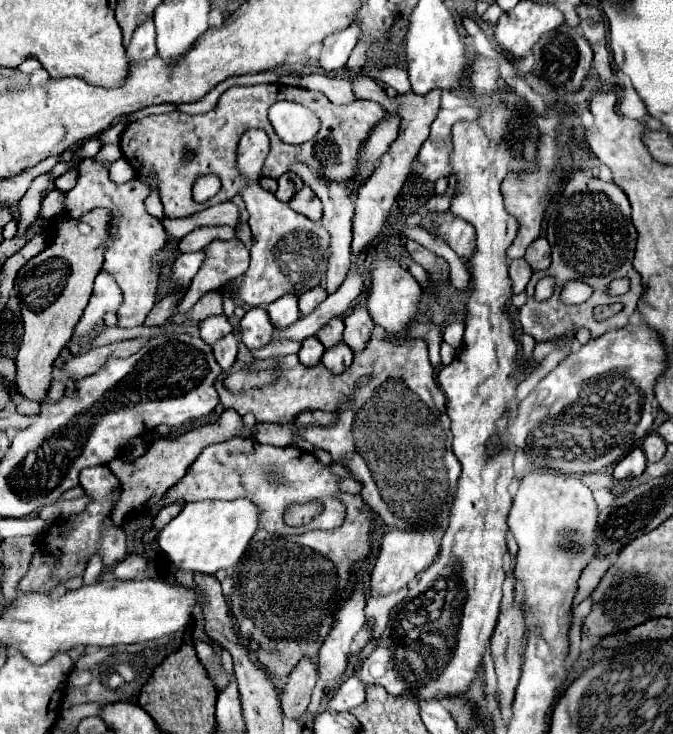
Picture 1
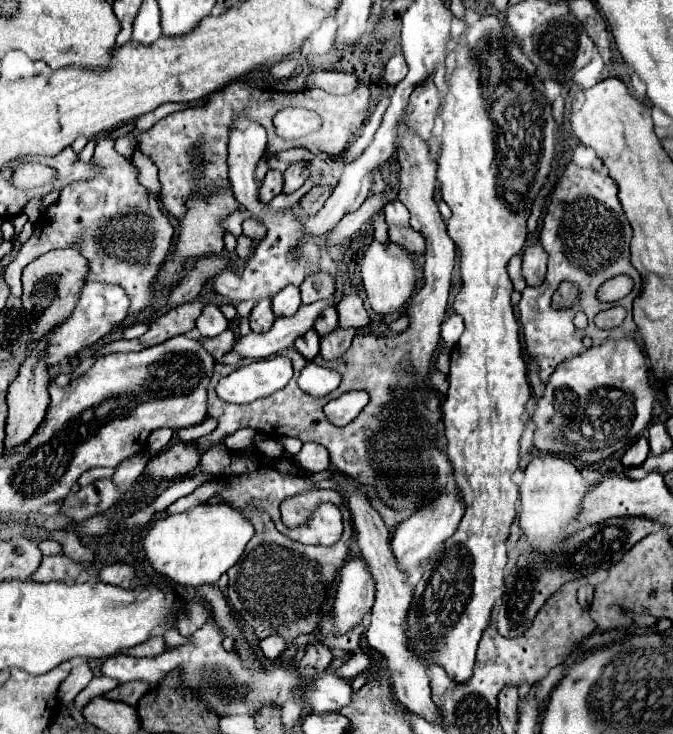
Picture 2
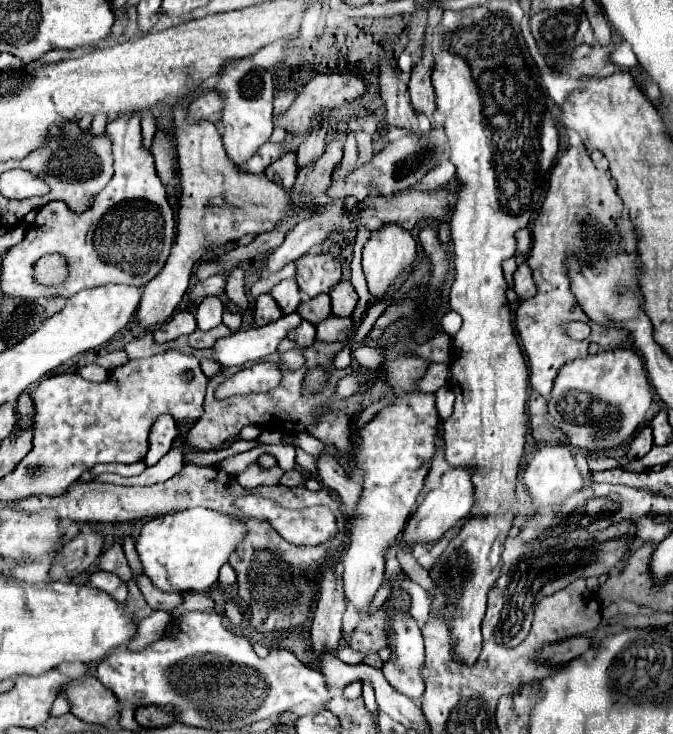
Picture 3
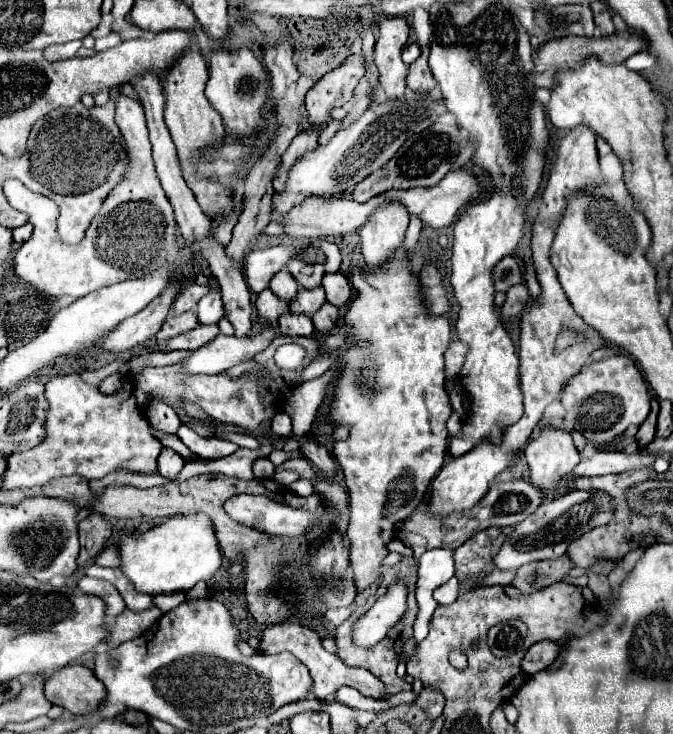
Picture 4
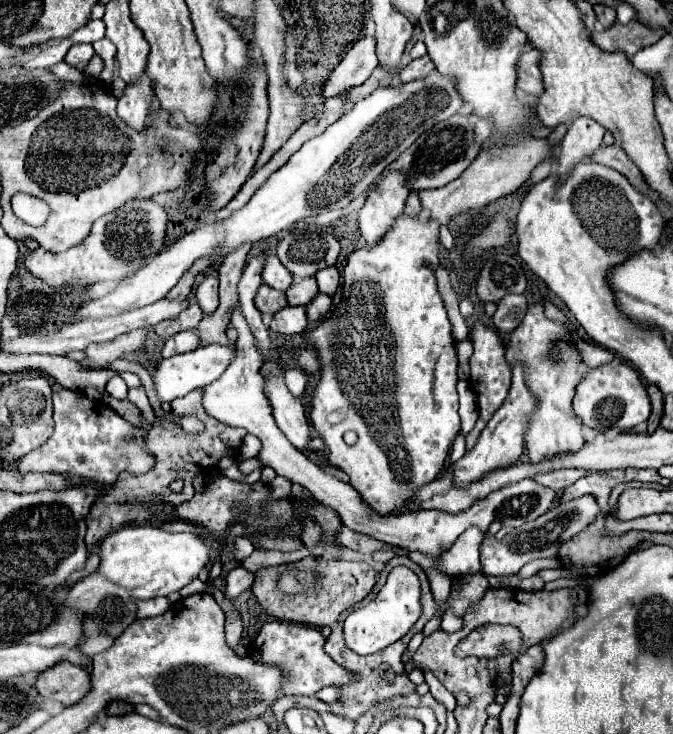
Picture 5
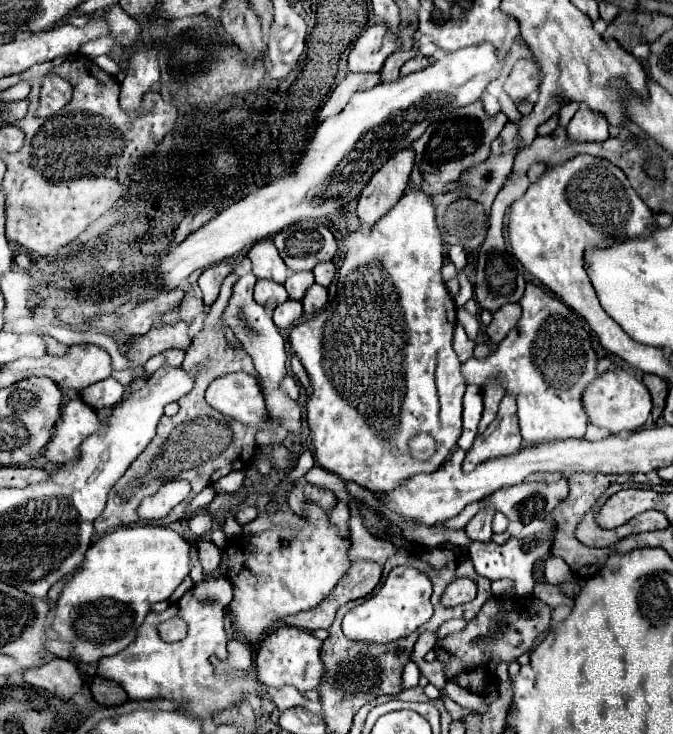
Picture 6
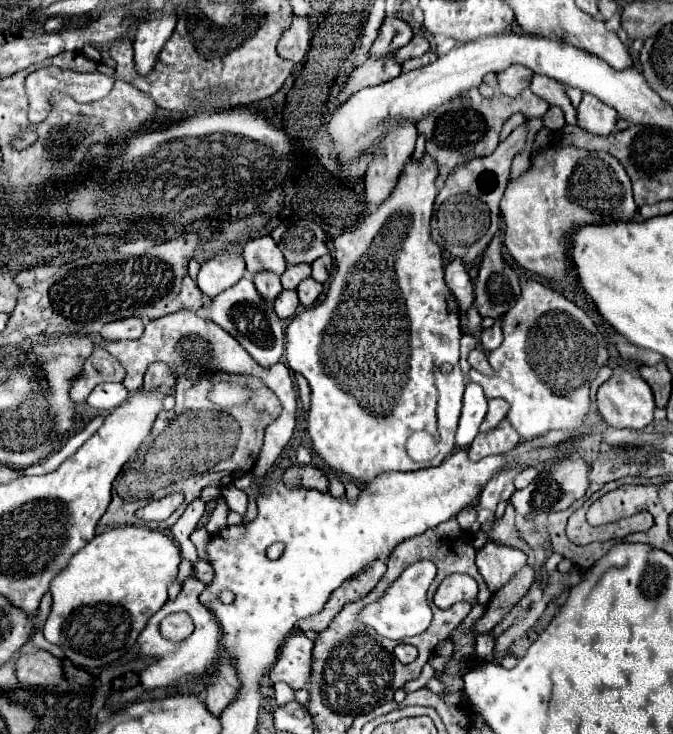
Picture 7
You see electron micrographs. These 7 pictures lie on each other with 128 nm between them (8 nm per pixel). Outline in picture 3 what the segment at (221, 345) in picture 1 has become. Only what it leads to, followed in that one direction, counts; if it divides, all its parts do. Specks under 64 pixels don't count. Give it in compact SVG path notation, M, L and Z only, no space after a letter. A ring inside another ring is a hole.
M220 324L218 328L212 328L212 330L208 330L208 332L204 332L204 330L194 330L194 332L186 338L186 344L192 346L192 348L212 348L218 338L228 336L228 334L230 334L230 330L228 330L224 324Z

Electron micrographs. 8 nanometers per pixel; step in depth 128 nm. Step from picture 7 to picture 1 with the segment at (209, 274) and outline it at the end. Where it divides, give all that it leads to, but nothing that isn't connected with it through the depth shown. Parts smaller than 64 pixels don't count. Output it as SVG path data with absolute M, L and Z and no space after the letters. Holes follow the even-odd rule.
M224 314L212 316L212 318L200 322L200 336L206 344L214 344L220 336L226 336L230 330L232 330L232 326Z

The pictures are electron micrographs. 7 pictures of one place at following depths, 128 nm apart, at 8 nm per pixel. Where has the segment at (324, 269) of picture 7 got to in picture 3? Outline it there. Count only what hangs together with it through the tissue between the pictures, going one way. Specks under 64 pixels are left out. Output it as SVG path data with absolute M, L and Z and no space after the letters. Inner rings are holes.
M340 280L336 284L336 288L332 288L330 298L332 298L332 312L336 316L350 316L358 302L358 294L354 292L354 288L348 280Z

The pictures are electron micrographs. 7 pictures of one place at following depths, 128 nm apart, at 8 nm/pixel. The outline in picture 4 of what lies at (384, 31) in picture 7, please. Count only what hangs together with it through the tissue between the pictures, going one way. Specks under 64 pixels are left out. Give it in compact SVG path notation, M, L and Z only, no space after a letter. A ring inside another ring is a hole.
M350 54L342 66L320 78L306 94L306 110L312 126L324 126L330 110L344 106L358 82L366 76L366 60L362 54Z

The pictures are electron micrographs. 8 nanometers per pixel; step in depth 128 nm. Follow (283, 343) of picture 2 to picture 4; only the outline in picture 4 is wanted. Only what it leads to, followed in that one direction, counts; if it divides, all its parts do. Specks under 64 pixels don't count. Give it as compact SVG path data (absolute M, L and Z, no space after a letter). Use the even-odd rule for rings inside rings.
M274 328L264 330L250 338L218 334L216 340L210 340L204 348L192 350L190 356L180 362L182 372L184 376L220 374L248 358L254 358L258 352L262 352L272 342L274 336L276 336Z

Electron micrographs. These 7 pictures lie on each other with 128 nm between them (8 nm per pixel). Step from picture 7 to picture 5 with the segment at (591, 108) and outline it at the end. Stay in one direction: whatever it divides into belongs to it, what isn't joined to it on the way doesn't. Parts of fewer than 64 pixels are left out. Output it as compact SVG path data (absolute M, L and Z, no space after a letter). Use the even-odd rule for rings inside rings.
M586 116L576 118L560 142L558 172L564 176L578 162L588 160L592 156L592 152L602 146L604 134L606 134L606 130L592 118L586 118Z

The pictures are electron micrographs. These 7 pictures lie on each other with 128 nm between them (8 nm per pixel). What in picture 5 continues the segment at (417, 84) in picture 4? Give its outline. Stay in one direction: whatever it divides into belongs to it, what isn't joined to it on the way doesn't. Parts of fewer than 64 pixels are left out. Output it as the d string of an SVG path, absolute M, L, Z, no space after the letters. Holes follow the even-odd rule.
M422 56L422 58L412 60L410 64L406 64L406 66L400 70L400 80L402 80L402 82L412 82L412 80L418 80L418 78L428 76L432 70L434 70L432 60L430 60L428 56Z

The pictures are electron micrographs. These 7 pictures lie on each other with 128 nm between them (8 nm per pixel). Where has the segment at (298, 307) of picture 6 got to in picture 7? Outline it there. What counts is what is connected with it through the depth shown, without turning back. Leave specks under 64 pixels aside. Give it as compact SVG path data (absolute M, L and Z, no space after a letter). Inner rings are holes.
M284 290L274 302L274 310L276 310L278 318L288 320L298 312L298 304L300 302L298 302L298 296L296 296L296 290Z

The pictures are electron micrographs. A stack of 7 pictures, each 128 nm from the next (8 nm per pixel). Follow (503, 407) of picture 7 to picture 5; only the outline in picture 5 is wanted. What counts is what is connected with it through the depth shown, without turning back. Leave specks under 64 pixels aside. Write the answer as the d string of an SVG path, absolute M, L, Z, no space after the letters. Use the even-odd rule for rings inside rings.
M474 324L472 328L472 344L474 344L474 354L470 356L470 384L478 396L478 412L480 412L480 418L474 426L474 430L468 434L466 438L466 448L470 450L480 432L484 430L484 426L488 424L488 420L492 418L492 414L502 406L504 398L508 396L508 390L510 390L510 380L512 380L512 368L506 364L504 360L504 344L502 344L502 338L498 336L498 332L494 328L488 328L484 324Z

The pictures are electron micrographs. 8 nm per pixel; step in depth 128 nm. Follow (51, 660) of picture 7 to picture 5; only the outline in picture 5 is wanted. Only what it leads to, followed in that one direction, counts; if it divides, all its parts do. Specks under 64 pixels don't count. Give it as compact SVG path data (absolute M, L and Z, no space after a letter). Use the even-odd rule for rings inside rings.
M58 662L50 670L38 674L36 688L44 698L52 698L62 702L64 706L72 706L90 690L90 678L80 666Z

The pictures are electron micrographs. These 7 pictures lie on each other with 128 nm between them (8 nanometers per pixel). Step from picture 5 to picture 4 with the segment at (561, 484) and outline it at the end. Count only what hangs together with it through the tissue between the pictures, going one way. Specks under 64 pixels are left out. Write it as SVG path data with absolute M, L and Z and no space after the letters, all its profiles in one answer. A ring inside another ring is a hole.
M596 452L592 458L582 460L574 470L572 476L564 476L564 480L574 480L578 476L602 476L612 472L634 470L642 466L650 466L654 462L652 456L646 454L628 454L628 452Z

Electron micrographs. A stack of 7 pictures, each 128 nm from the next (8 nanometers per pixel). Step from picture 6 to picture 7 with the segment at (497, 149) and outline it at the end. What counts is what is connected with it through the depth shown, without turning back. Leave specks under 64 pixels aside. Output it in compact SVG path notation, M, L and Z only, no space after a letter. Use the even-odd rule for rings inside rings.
M521 113L512 115L502 127L500 141L505 140L514 129L516 129L521 123L524 123L525 121L526 118Z

